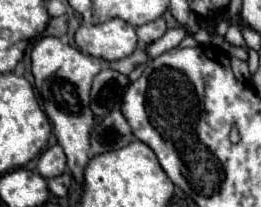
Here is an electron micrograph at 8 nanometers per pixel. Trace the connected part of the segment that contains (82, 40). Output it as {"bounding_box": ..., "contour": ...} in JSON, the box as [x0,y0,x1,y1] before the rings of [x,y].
{"bounding_box":[74,18,138,62],"contour":[[[120,18],[96,26],[80,26],[74,40],[82,52],[108,62],[130,56],[138,44],[134,26]]]}

